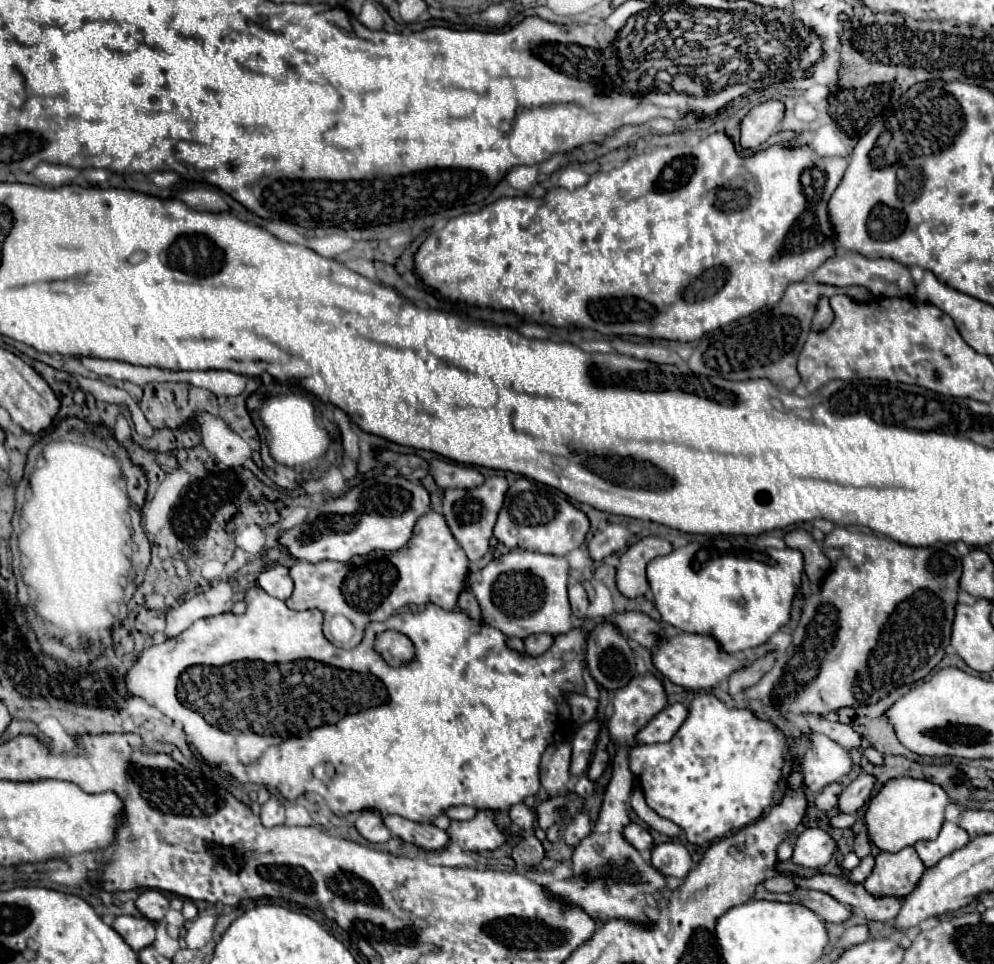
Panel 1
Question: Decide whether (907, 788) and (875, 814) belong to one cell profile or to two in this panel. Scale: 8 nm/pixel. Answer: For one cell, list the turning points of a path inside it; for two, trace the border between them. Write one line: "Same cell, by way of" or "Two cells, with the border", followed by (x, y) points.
Same cell, by way of (892, 804)

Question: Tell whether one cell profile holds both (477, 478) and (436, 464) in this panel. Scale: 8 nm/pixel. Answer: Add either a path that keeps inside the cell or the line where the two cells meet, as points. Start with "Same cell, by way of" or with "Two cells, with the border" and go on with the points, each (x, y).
Same cell, by way of (460, 472)

